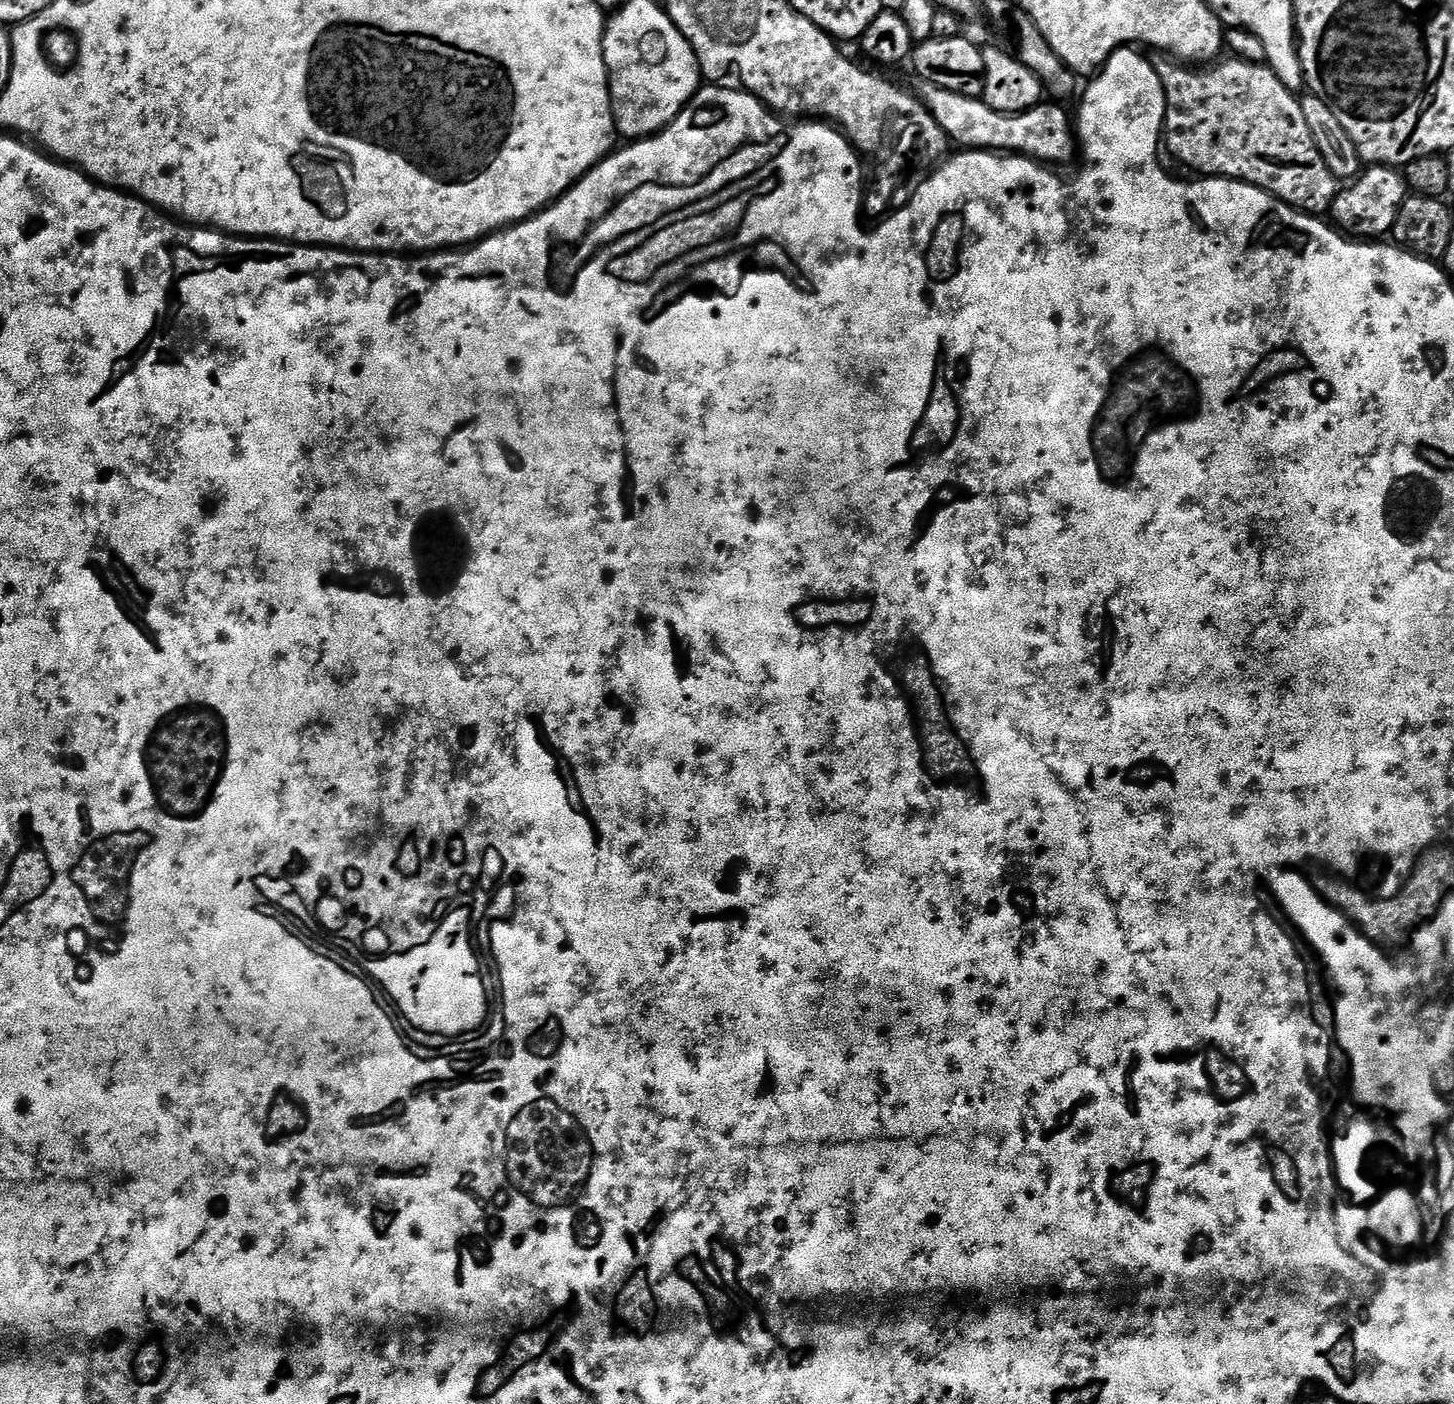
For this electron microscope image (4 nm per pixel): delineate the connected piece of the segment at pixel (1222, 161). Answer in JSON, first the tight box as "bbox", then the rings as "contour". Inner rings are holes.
{"bbox":[1155,58,1338,214],"contour":[[[1172,58],[1160,59],[1164,60],[1157,59],[1155,65],[1166,94],[1162,140],[1174,159],[1204,178],[1222,176],[1264,188],[1283,204],[1302,212],[1324,214],[1331,209],[1338,191],[1337,178],[1326,166],[1326,158],[1318,154],[1318,146],[1314,146],[1314,134],[1306,126],[1297,93],[1289,90],[1267,63],[1227,58],[1211,66],[1185,66]]]}

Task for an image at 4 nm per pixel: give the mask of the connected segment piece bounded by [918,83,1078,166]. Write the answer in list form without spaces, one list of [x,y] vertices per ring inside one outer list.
[[[921,83],[919,85],[918,95],[923,100],[924,105],[934,114],[934,118],[953,145],[959,146],[964,150],[987,150],[997,154],[1015,154],[1017,156],[1026,156],[1029,160],[1035,160],[1045,166],[1057,166],[1064,164],[1072,155],[1077,155],[1078,141],[1074,135],[1074,124],[1068,116],[1059,108],[1059,103],[1041,102],[1035,104],[1030,110],[1025,112],[999,112],[994,110],[986,103],[983,98],[974,96],[963,96],[950,90],[942,90],[942,86]]]

